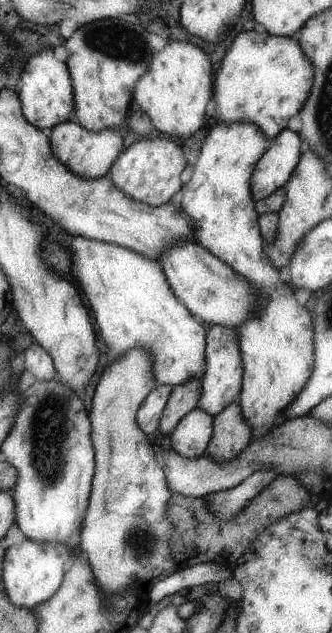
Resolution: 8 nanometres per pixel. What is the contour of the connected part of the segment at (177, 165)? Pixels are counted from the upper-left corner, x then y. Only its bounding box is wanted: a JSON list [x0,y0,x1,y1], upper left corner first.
[110,137,186,207]

